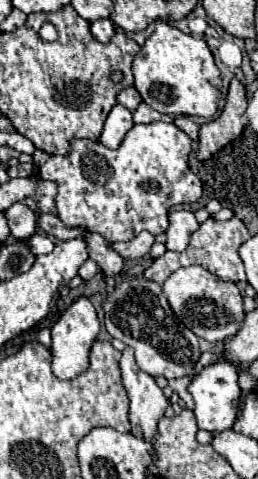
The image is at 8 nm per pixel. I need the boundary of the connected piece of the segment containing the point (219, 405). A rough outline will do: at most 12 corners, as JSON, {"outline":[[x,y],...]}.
{"outline":[[213,362],[191,378],[199,428],[235,424],[237,366]]}

